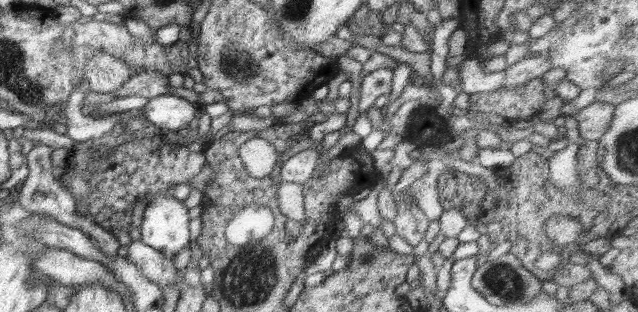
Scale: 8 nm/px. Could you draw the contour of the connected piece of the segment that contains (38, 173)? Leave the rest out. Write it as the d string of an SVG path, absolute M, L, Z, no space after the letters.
M35 141L34 143L33 148L30 150L31 152L25 157L25 163L28 165L29 172L22 182L17 203L21 203L21 207L33 211L33 214L46 215L65 226L82 230L99 243L103 255L113 256L115 253L123 251L123 247L117 241L117 237L93 221L93 217L89 215L77 215L75 196L67 188L63 187L53 174L53 168L55 168L51 159L53 150L41 142Z

